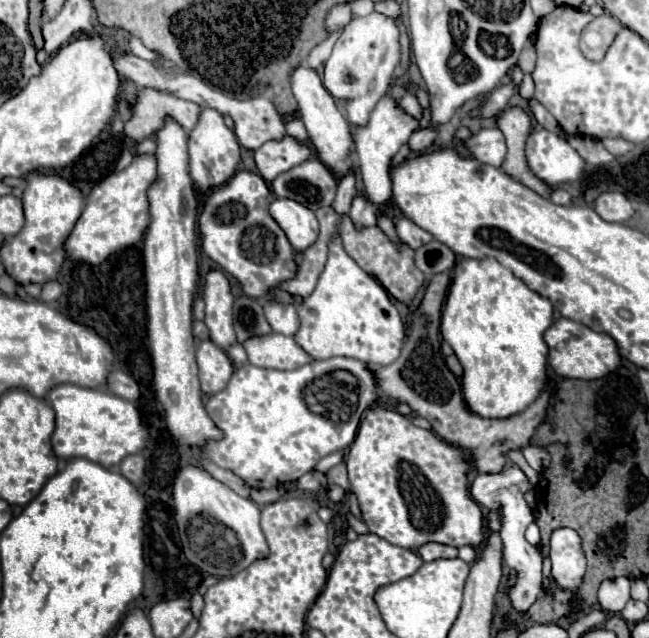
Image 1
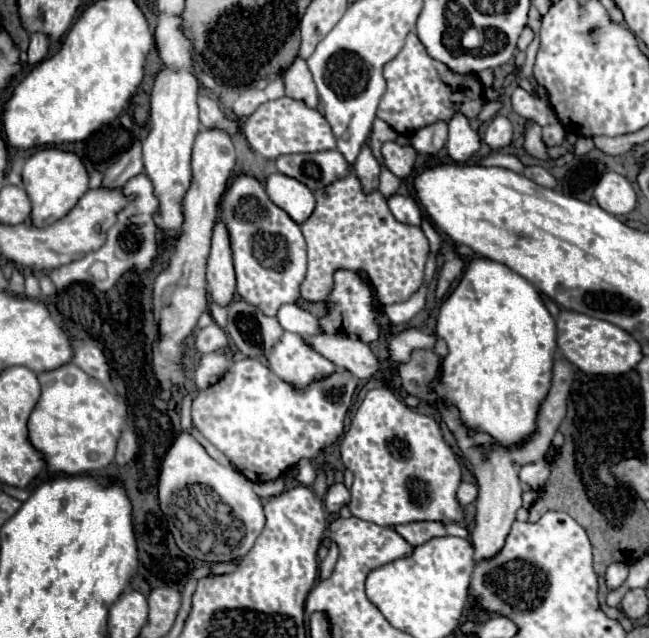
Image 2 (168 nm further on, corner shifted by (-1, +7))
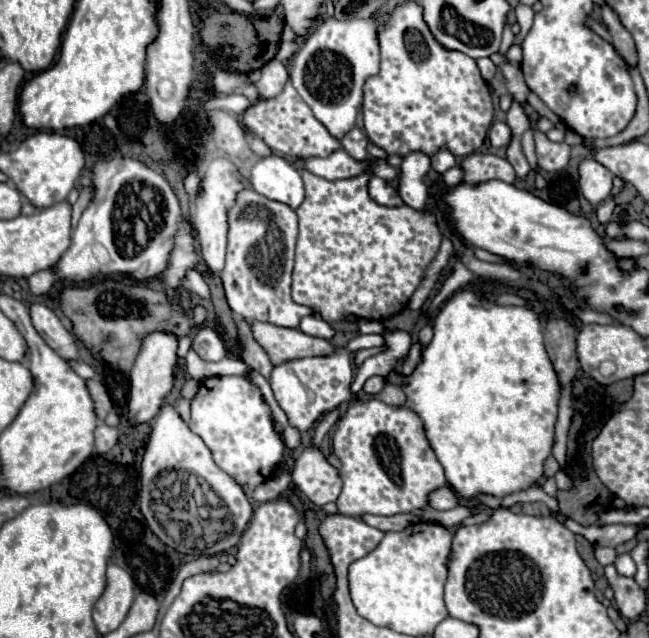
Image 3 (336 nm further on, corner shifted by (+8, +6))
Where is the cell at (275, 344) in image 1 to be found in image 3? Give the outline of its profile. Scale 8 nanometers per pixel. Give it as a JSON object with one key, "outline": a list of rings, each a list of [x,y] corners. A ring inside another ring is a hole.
{"outline":[[[359,334],[351,340],[345,348],[333,346],[333,352],[329,356],[311,356],[301,360],[291,360],[285,364],[279,364],[271,372],[271,388],[277,404],[287,414],[289,426],[297,428],[299,432],[307,432],[313,428],[313,424],[319,420],[321,414],[333,410],[343,400],[349,398],[351,380],[353,380],[353,368],[351,368],[351,351],[379,347],[383,345],[384,338],[378,334]]]}

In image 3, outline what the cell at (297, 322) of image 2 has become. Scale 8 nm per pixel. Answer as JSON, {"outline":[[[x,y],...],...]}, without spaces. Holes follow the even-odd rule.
{"outline":[[[305,316],[301,320],[301,326],[299,326],[301,332],[309,334],[309,336],[317,336],[317,338],[323,338],[323,340],[331,340],[335,336],[335,330],[331,328],[329,322],[317,318],[317,316]]]}

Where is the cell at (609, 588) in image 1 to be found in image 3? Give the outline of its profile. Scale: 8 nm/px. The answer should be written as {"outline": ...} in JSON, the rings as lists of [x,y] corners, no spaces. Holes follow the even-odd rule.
{"outline":[[[595,548],[595,558],[601,566],[607,566],[607,564],[613,564],[615,560],[615,548]]]}

